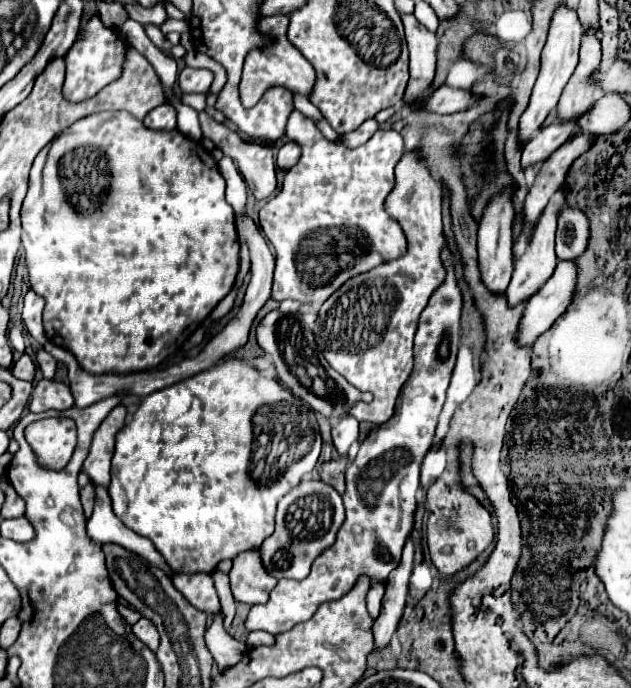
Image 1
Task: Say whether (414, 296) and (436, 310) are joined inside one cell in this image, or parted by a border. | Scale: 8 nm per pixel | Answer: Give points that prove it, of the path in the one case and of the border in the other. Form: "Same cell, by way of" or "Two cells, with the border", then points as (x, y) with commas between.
Two cells, with the border (405, 384), (414, 367), (414, 338), (420, 316), (425, 307), (427, 307), (429, 299), (447, 278), (442, 250), (448, 246)

